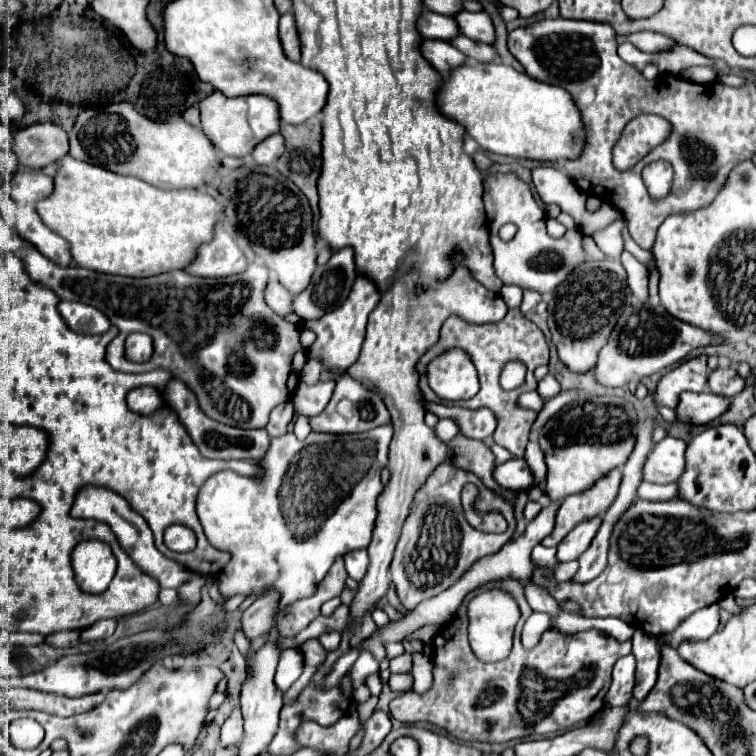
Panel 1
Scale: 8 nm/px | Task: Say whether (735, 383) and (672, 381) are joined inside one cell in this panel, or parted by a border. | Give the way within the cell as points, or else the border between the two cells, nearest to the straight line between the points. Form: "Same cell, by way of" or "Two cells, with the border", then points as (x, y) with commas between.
Two cells, with the border (709, 392), (709, 385), (707, 380), (710, 371)

